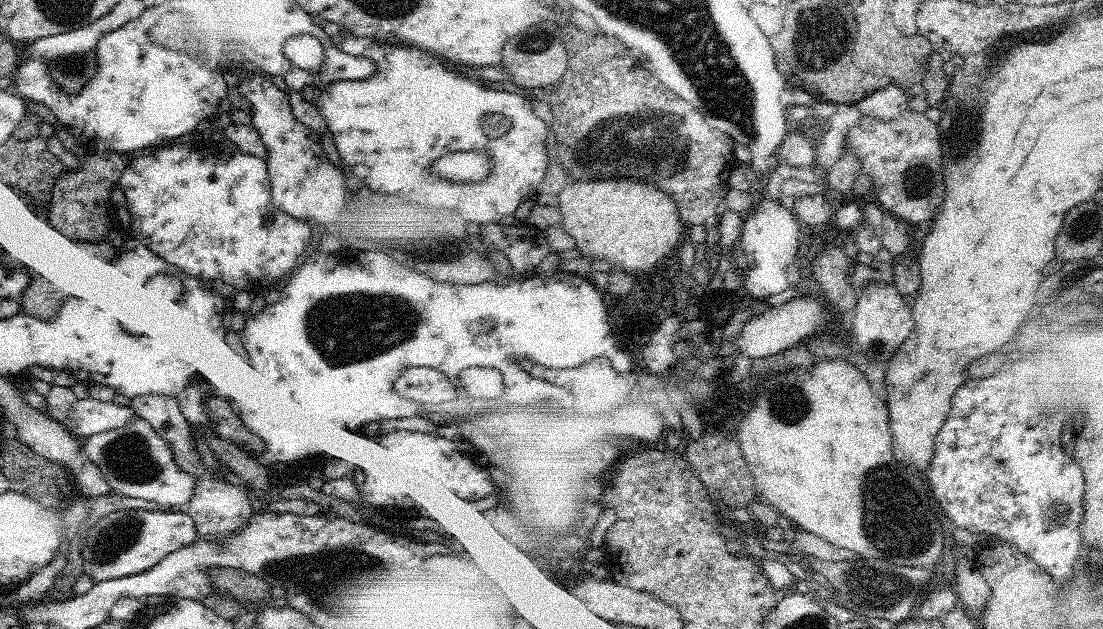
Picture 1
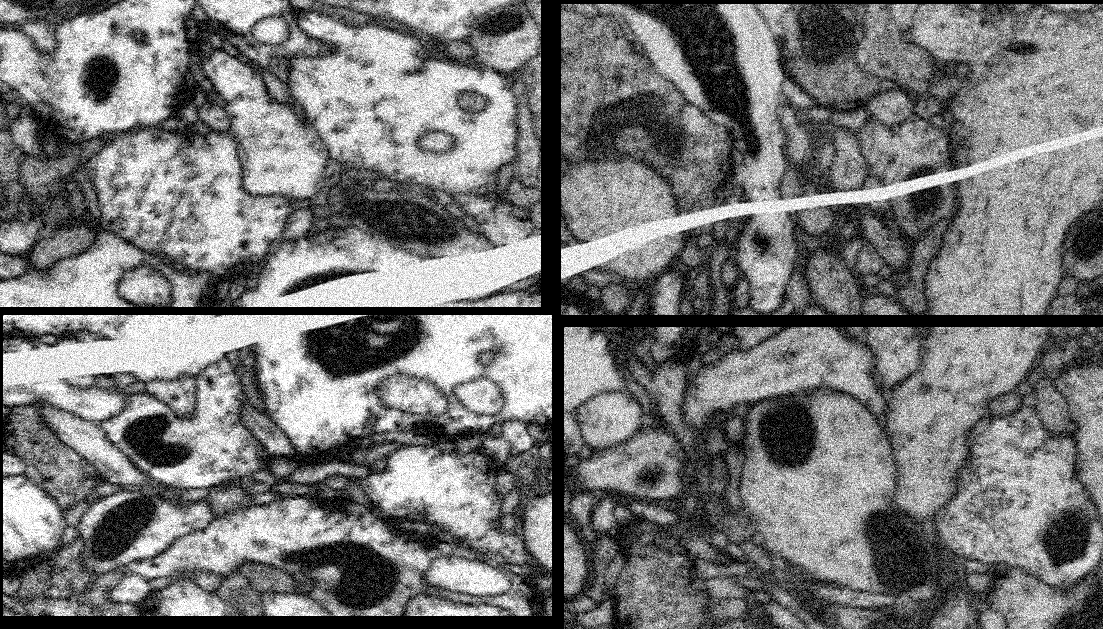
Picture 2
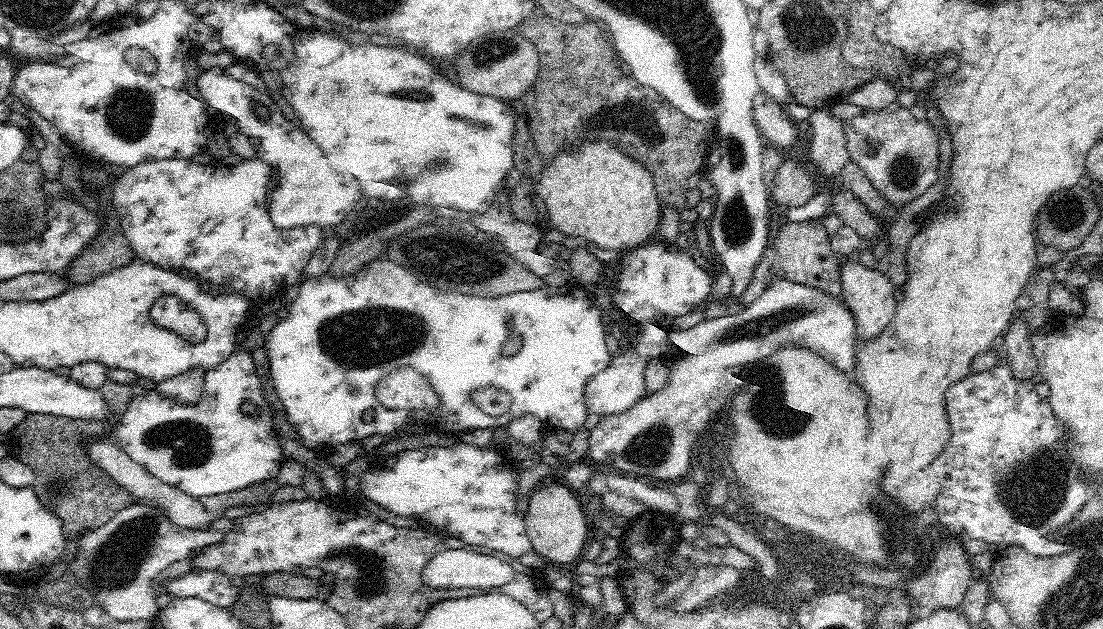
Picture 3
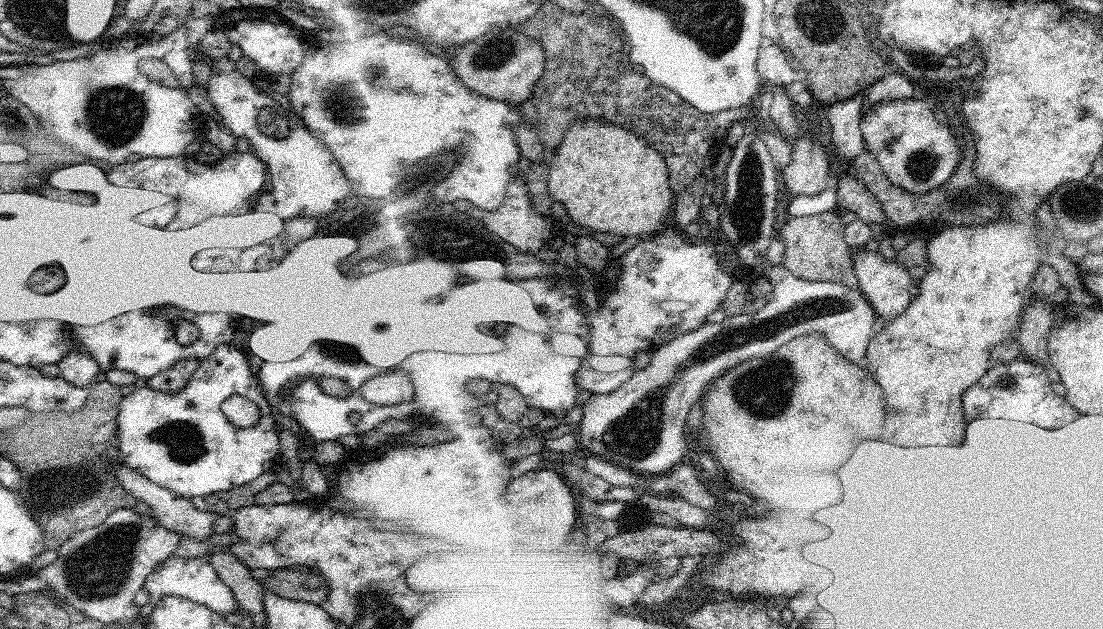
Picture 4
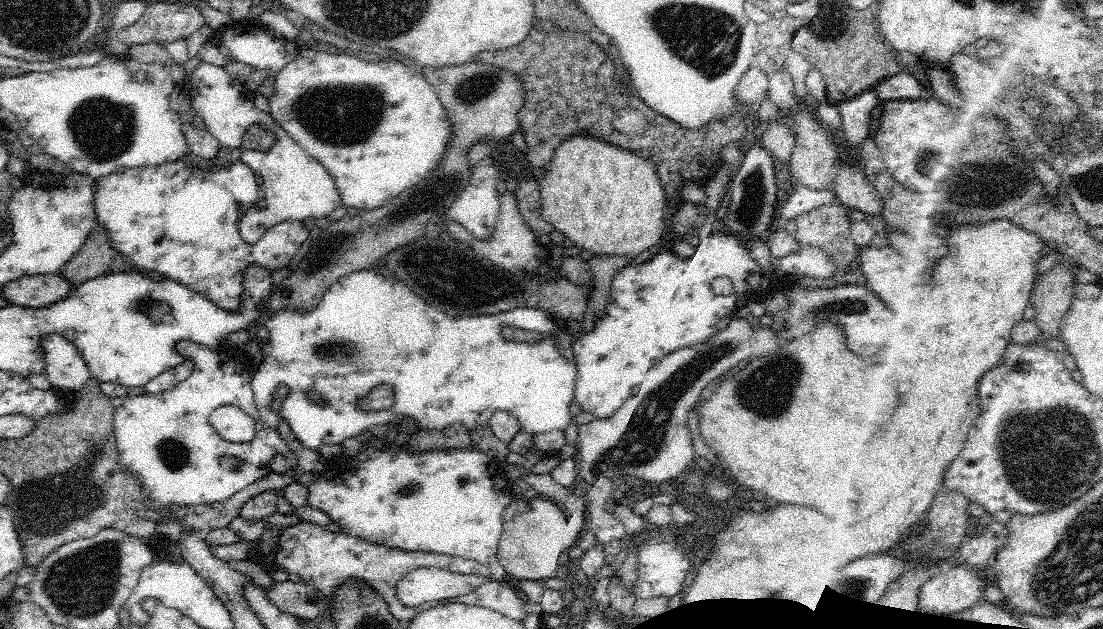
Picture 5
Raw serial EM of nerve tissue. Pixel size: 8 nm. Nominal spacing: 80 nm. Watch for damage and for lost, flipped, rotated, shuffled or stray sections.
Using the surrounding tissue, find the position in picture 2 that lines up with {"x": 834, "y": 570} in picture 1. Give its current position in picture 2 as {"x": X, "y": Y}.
{"x": 842, "y": 616}

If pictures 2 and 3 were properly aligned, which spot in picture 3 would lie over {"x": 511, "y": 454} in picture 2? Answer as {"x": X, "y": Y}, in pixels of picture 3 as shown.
{"x": 518, "y": 453}

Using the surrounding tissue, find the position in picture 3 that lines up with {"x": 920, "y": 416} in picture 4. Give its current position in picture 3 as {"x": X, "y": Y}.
{"x": 908, "y": 417}

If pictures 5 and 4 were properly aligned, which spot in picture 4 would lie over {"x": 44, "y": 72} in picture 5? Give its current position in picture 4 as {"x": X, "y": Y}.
{"x": 56, "y": 59}

